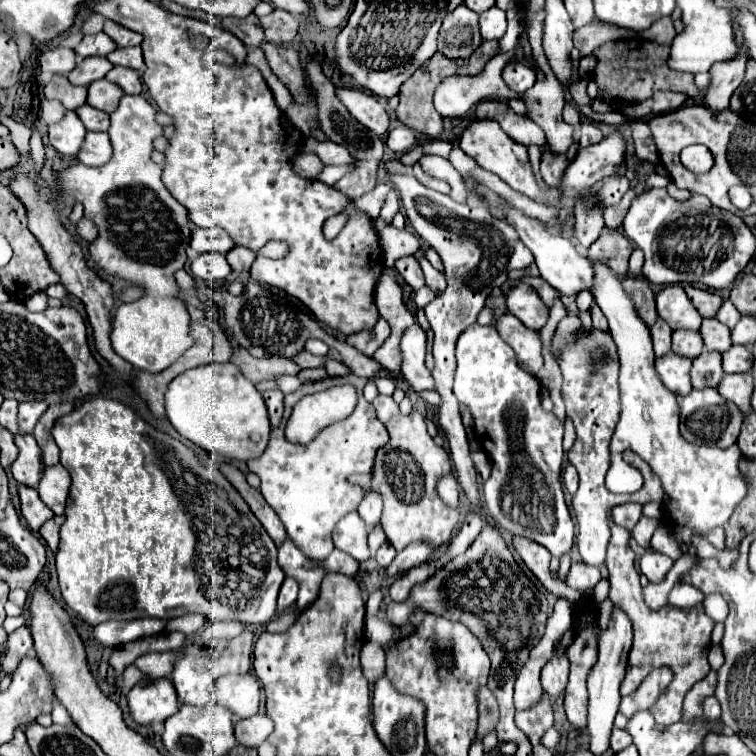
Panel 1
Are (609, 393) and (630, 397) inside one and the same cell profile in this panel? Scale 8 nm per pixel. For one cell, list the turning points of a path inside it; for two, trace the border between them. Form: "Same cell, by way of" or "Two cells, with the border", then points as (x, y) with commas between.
Two cells, with the border (609, 333), (615, 341), (619, 355), (620, 370), (618, 383), (621, 399), (620, 418), (610, 443), (610, 455)

